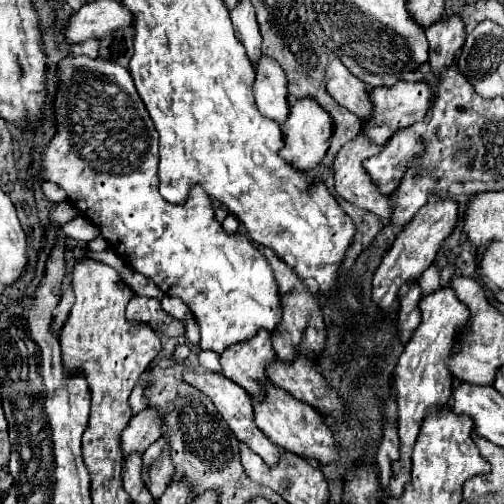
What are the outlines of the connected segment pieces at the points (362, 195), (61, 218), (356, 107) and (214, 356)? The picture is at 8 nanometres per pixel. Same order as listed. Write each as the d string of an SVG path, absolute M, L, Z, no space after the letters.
M358 135L356 139L348 141L340 153L336 155L334 159L334 179L336 179L336 191L340 197L344 197L348 203L356 205L356 207L362 207L366 211L372 211L374 215L378 215L380 219L388 221L390 215L392 215L392 203L390 203L390 197L386 195L380 195L378 187L374 185L374 181L370 179L370 175L366 173L366 169L362 167L362 161L376 155L382 147L378 147L372 139L368 139L366 135Z
M56 203L56 207L52 209L52 219L54 223L68 223L72 221L74 217L78 217L78 209L70 203Z
M330 59L326 67L326 85L328 93L348 111L358 115L362 121L368 121L372 117L372 103L368 99L370 89L366 83L356 79L340 59Z
M200 351L200 365L212 373L220 373L220 369L222 369L220 367L220 355L214 351Z

